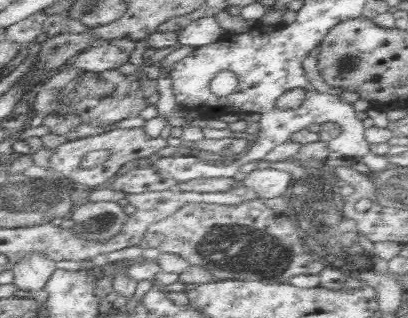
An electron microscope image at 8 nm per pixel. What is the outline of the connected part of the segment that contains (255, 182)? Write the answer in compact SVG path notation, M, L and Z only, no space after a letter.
M261 165L245 177L244 186L259 195L265 201L286 194L292 176L285 170L277 170L273 166Z

